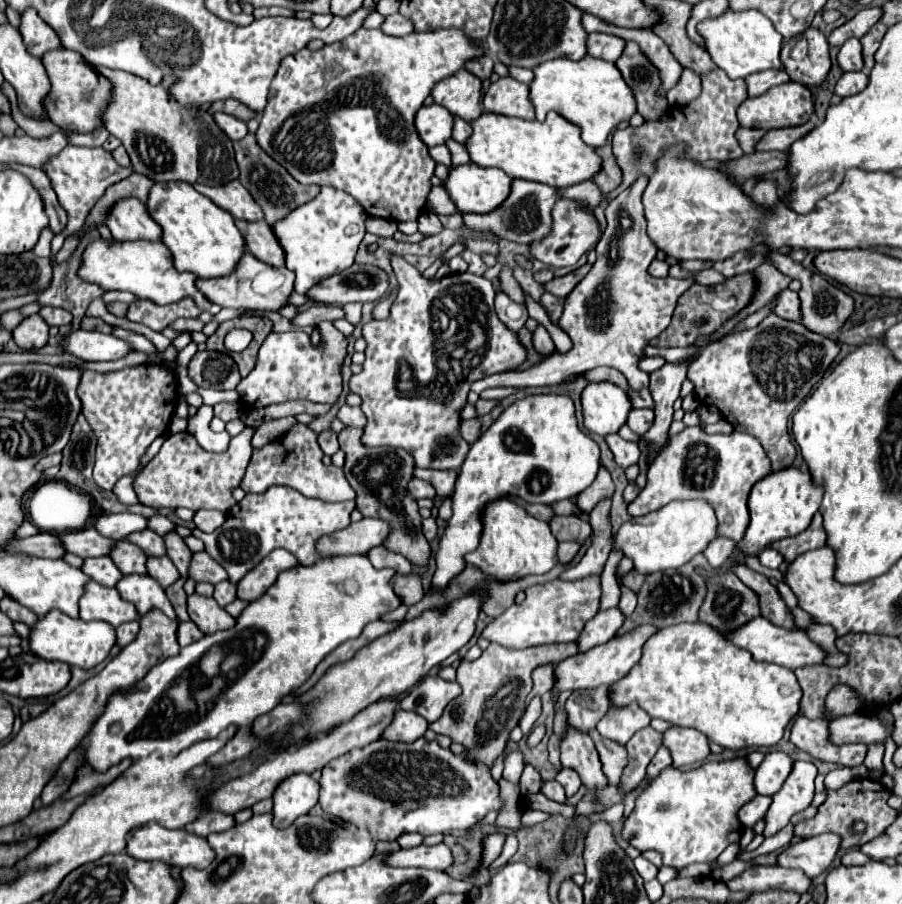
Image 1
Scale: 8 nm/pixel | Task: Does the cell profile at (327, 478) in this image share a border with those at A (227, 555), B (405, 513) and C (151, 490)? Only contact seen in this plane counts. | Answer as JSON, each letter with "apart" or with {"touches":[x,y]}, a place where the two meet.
{"A":{"touches":[300,493]},"B":{"touches":[348,483]},"C":{"touches":[246,467]}}

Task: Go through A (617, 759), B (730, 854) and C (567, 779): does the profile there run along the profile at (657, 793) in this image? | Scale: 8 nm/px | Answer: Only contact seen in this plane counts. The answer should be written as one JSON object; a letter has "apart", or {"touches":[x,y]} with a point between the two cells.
{"A":"apart","B":{"touches":[726,847]},"C":"apart"}

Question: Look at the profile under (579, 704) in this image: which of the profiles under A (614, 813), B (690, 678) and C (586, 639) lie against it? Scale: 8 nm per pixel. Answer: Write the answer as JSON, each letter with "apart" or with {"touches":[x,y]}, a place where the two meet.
{"A":"apart","B":{"touches":[606,696]},"C":"apart"}

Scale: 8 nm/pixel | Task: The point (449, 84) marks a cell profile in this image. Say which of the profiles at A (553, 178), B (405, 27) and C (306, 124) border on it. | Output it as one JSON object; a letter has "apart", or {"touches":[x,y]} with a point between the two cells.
{"A":{"touches":[478,116]},"B":"apart","C":{"touches":[443,78]}}

